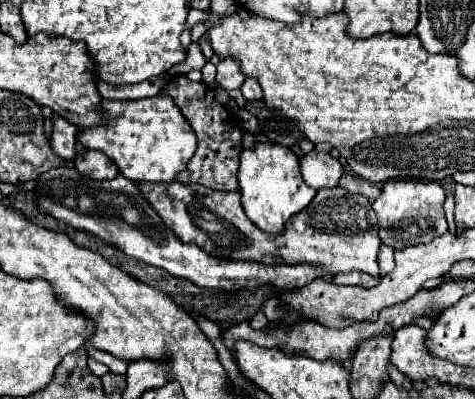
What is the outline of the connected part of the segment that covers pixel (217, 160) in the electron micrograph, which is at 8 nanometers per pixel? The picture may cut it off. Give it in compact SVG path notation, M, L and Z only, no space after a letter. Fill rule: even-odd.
M184 75L174 77L170 81L170 95L198 137L196 155L190 159L188 167L176 179L182 183L190 183L190 185L198 183L208 189L216 189L216 191L224 191L224 193L236 191L238 189L238 181L236 181L238 155L240 155L242 137L244 137L244 131L240 129L238 121L228 113L228 109L222 103L216 101L216 93L212 87L208 87L204 83L194 83ZM186 103L196 103L196 107L188 109Z

